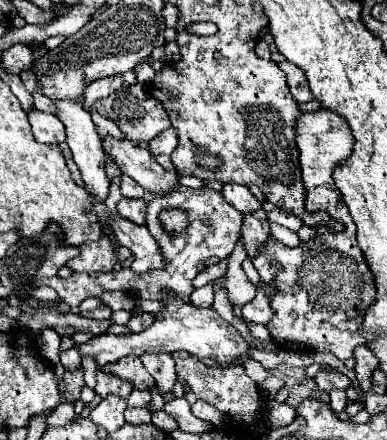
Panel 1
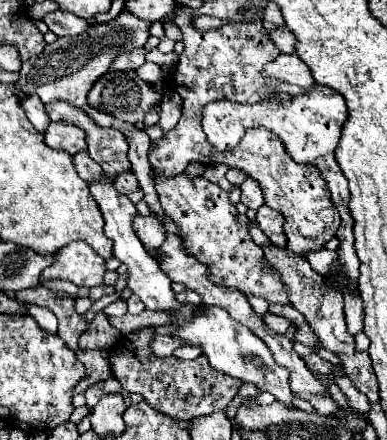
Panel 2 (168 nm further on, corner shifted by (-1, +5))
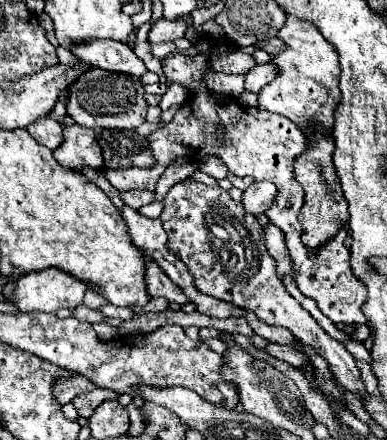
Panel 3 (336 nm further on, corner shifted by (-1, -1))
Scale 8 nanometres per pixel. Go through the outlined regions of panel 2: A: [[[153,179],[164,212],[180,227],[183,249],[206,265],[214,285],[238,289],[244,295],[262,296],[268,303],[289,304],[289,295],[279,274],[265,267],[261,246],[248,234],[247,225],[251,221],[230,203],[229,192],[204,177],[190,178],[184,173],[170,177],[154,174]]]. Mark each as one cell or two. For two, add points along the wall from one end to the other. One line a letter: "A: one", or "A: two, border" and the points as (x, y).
A: one

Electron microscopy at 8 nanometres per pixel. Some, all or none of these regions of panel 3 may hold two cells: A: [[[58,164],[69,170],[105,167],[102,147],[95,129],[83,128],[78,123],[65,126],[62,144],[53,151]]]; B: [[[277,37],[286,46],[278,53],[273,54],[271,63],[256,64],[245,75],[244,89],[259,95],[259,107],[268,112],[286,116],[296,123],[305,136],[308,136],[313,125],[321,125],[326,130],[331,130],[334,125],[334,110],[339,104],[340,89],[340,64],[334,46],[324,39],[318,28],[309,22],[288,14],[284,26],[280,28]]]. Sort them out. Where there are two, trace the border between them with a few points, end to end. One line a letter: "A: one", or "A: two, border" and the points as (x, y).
A: one
B: two, border (271, 62), (276, 69), (276, 74), (258, 92), (259, 94)

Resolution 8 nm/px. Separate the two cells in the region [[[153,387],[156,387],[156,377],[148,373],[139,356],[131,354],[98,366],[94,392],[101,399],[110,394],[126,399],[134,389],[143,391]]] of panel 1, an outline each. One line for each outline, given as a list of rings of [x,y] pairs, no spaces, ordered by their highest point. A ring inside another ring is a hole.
[[[129,355],[112,363],[98,366],[98,371],[133,384],[134,389],[143,391],[156,387],[156,377],[148,373],[139,356]]]
[[[98,371],[94,390],[95,394],[99,395],[101,399],[105,399],[110,394],[126,399],[130,396],[134,387],[130,382],[125,382],[123,379],[114,378],[112,375]]]

